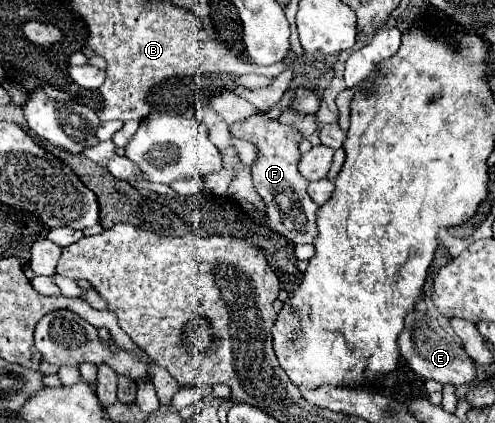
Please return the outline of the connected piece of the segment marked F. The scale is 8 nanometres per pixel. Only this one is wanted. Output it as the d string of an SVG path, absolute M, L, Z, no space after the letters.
M255 113L239 123L233 123L229 129L235 137L247 139L257 147L257 157L251 165L251 175L255 191L265 201L269 227L279 231L293 243L313 243L317 235L317 205L307 195L307 179L297 171L297 163L301 157L297 145L303 135L293 125L283 125L277 119L267 119L263 113Z

